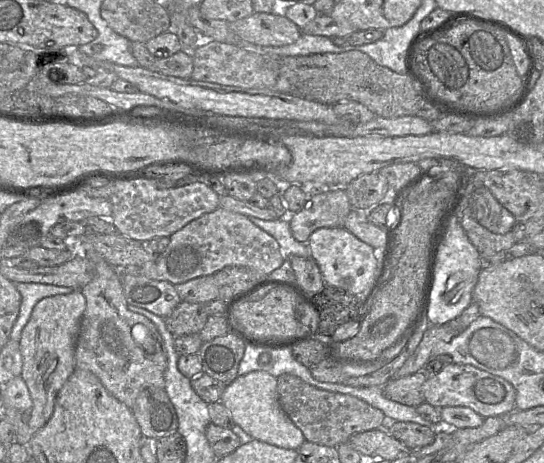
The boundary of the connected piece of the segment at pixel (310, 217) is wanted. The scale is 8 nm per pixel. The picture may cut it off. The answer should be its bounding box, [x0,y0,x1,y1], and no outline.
[287,189,352,244]

